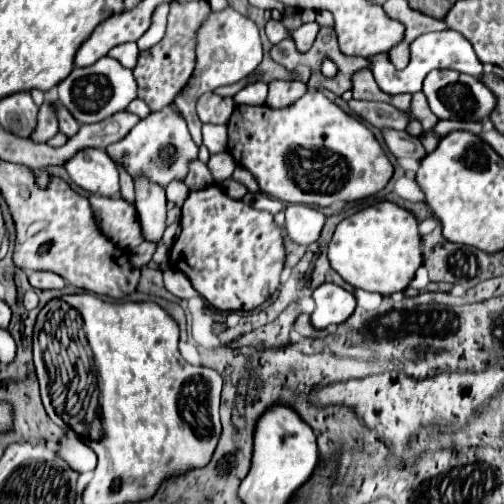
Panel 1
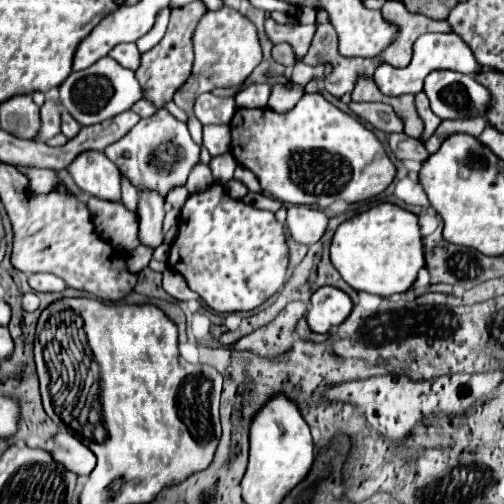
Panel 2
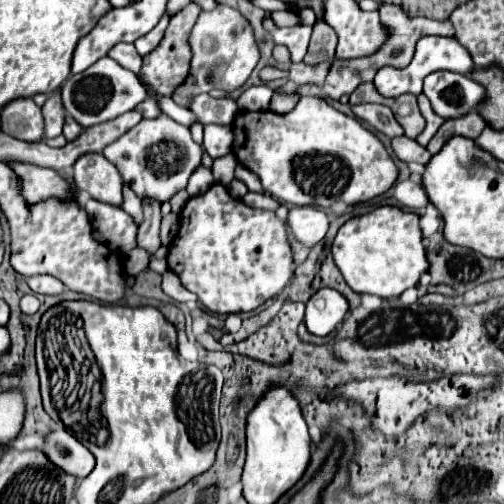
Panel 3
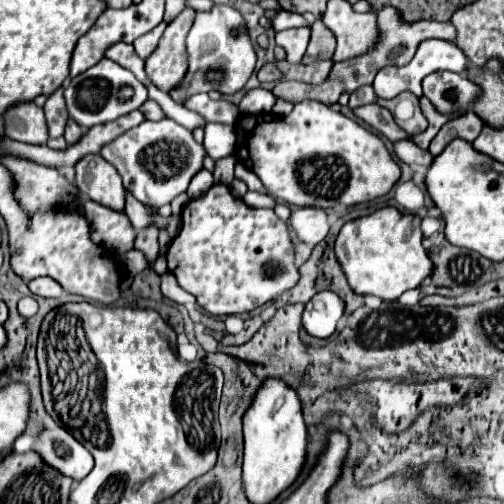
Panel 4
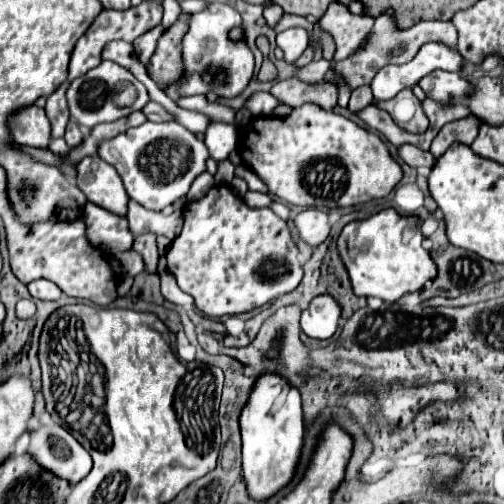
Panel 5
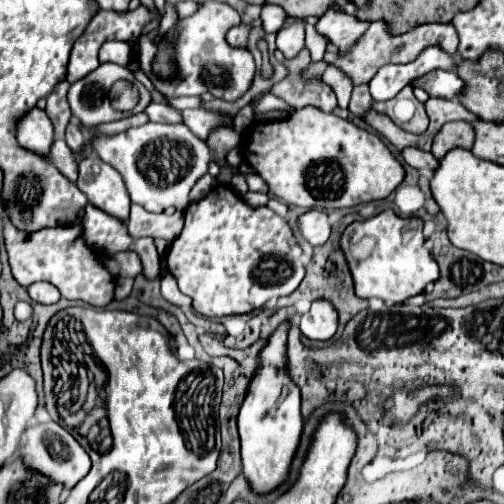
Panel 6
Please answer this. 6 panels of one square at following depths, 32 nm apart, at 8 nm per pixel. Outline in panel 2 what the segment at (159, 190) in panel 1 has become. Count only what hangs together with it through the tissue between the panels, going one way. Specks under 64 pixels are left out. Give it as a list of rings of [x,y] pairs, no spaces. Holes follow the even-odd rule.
[[[138,192],[138,218],[140,218],[140,242],[152,248],[162,244],[164,222],[164,196],[160,192]]]

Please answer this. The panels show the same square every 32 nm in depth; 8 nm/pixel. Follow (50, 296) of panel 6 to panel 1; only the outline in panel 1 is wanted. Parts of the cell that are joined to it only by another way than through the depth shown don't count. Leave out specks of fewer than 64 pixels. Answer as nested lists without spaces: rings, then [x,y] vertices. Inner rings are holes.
[[[30,272],[28,278],[30,278],[30,284],[34,288],[40,288],[40,290],[64,288],[64,278],[58,276],[56,272]]]

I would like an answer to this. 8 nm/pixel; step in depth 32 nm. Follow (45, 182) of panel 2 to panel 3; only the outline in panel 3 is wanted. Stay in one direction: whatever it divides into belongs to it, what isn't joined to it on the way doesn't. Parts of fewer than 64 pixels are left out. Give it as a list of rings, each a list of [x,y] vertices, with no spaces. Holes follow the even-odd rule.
[[[12,162],[10,166],[24,180],[22,196],[29,204],[37,204],[48,196],[57,198],[72,198],[74,196],[68,188],[66,180],[56,170],[40,168],[40,166],[32,166],[32,164],[18,164],[18,162]]]

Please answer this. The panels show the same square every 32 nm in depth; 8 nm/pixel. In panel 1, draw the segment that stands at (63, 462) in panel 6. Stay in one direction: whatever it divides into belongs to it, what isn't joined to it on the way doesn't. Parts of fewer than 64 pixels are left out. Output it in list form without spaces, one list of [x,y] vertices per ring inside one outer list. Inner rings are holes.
[[[68,432],[68,436],[60,442],[60,456],[68,462],[68,466],[76,472],[86,472],[96,468],[96,454],[94,450],[84,444],[78,436]]]

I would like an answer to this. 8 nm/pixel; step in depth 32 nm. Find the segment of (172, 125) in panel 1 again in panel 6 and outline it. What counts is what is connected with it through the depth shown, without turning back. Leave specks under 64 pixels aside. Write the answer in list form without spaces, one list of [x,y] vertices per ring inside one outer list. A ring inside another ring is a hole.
[[[146,122],[144,126],[130,128],[112,138],[94,136],[94,130],[90,132],[96,154],[120,172],[132,202],[150,212],[162,212],[168,206],[184,210],[188,206],[190,188],[208,172],[210,150],[206,142],[184,128],[184,124]]]

